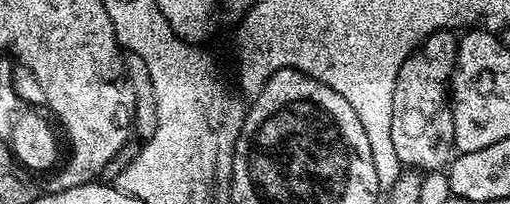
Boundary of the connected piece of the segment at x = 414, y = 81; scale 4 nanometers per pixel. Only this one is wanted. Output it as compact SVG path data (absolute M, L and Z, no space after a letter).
M456 30L431 33L406 57L395 77L391 97L391 142L395 145L397 159L406 168L421 173L439 171L454 154L455 125L452 106L447 102L447 88L457 64L458 42Z

